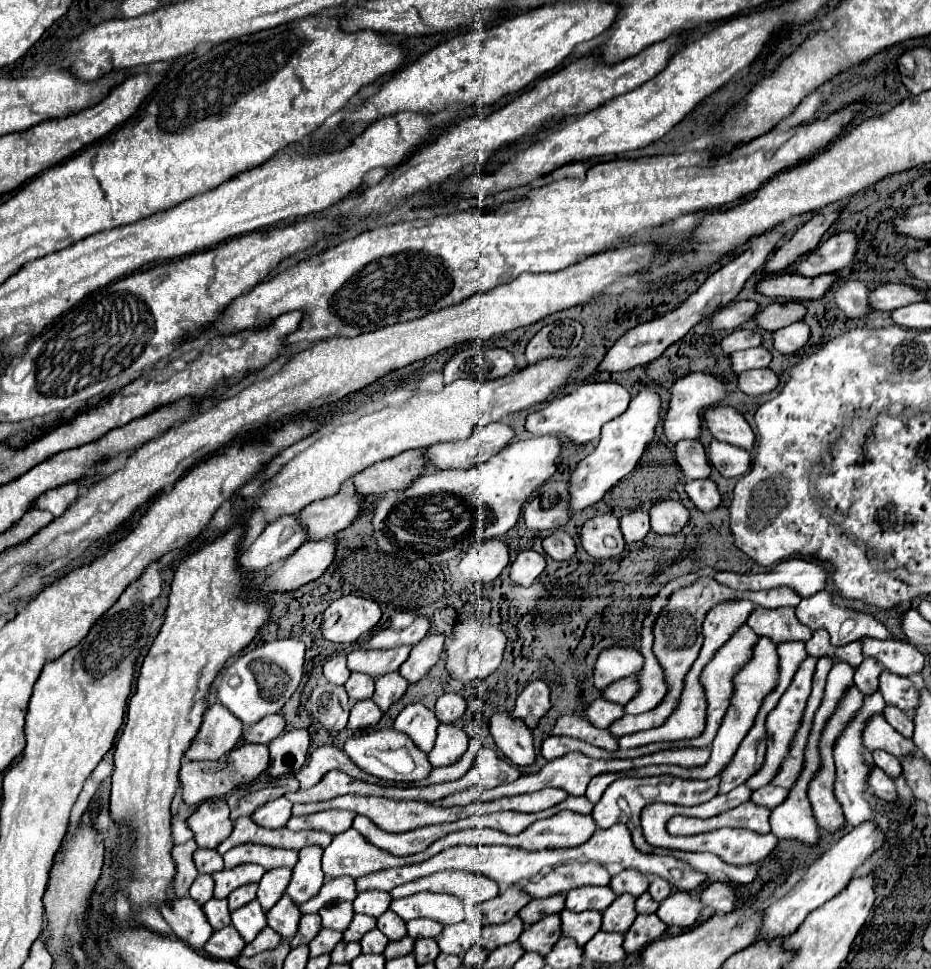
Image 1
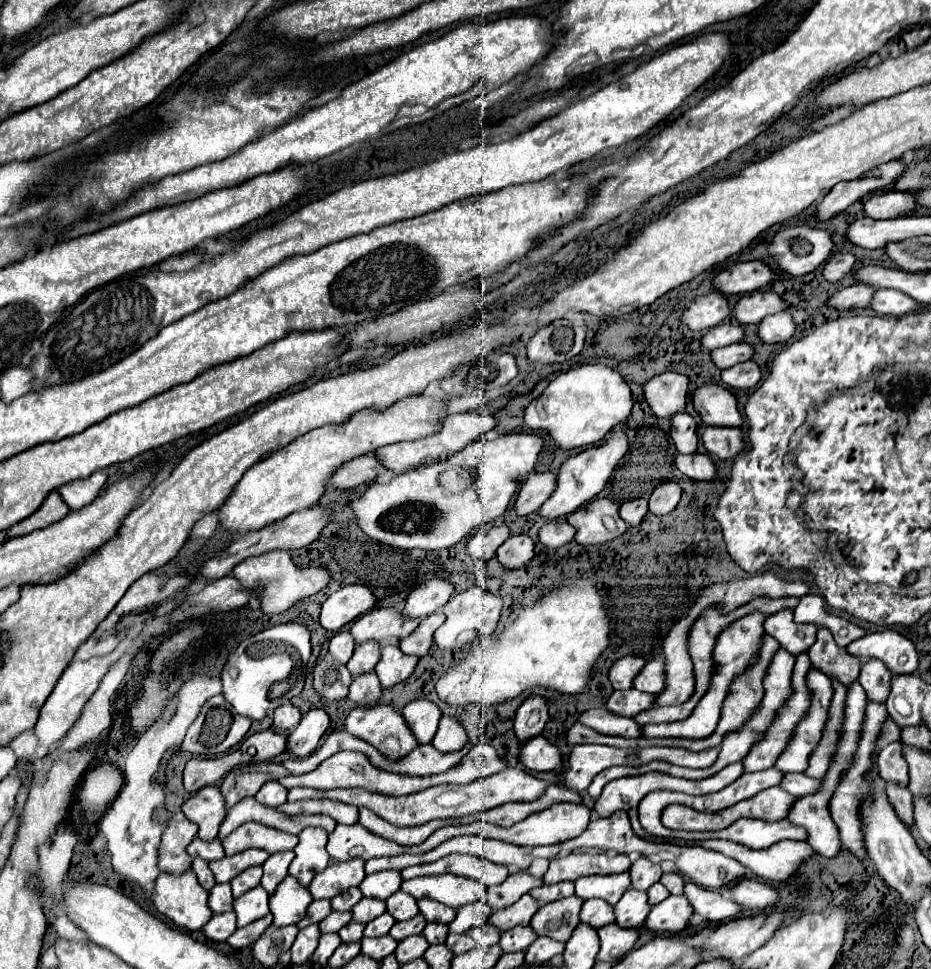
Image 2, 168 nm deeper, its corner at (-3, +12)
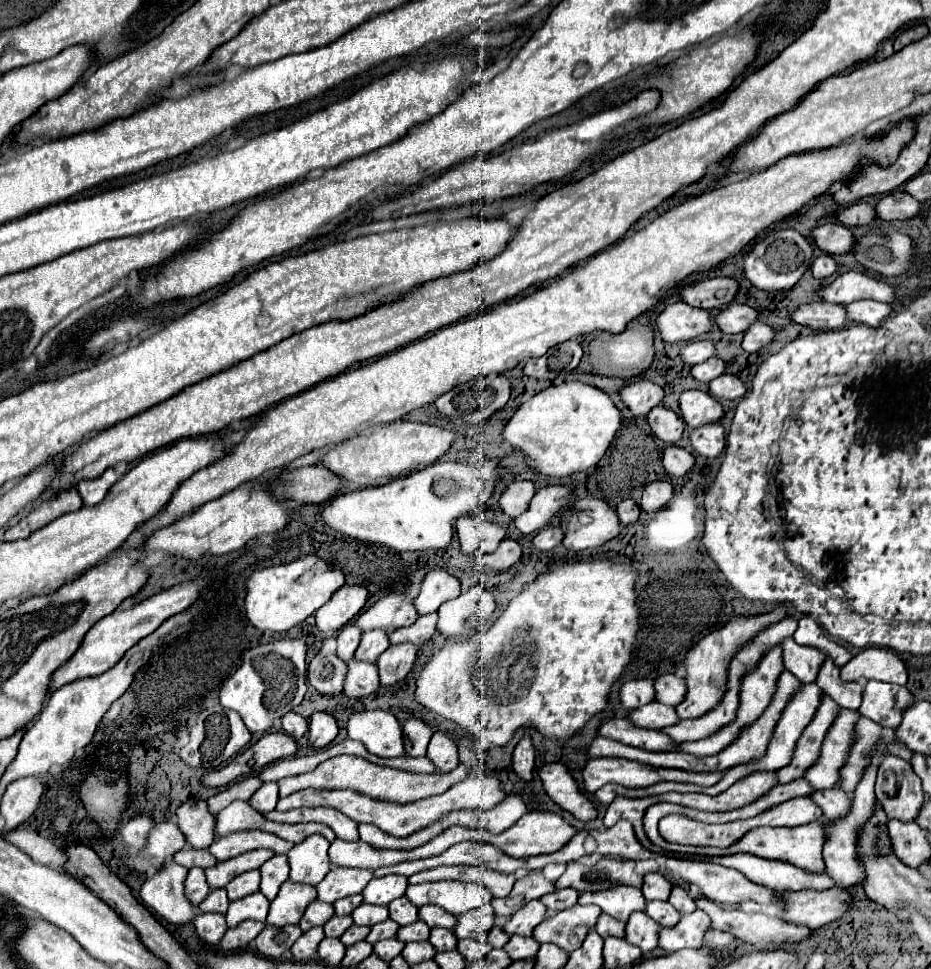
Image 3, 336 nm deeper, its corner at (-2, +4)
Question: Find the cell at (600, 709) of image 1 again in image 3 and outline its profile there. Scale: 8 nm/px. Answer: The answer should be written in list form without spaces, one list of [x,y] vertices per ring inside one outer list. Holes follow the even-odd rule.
[[[651,701],[639,709],[631,709],[627,713],[627,719],[633,725],[645,727],[645,729],[663,729],[663,727],[675,725],[679,721],[675,707],[667,707],[667,705],[661,705],[657,701]]]

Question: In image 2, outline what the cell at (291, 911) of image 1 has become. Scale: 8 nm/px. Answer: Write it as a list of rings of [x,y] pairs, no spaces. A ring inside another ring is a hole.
[[[288,875],[274,895],[270,895],[270,913],[274,915],[276,927],[286,927],[298,923],[304,915],[308,905],[312,903],[312,895],[308,887],[302,887],[296,877]]]

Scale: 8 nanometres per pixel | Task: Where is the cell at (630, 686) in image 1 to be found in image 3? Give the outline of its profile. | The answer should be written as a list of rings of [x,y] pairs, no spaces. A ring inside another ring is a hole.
[[[661,675],[655,679],[655,699],[663,705],[679,705],[687,693],[685,681],[677,675]]]

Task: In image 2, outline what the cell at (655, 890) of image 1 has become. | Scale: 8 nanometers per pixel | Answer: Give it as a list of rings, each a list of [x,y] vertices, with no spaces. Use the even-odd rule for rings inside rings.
[[[664,873],[660,883],[672,893],[672,895],[684,895],[684,879],[678,873]]]

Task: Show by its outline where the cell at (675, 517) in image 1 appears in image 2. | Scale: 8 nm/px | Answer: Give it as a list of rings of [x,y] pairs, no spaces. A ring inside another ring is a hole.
[[[666,481],[658,485],[650,495],[650,511],[654,515],[668,515],[676,509],[680,501],[680,485]]]

